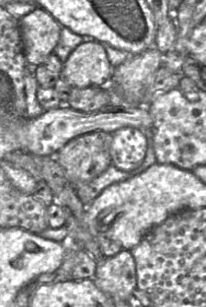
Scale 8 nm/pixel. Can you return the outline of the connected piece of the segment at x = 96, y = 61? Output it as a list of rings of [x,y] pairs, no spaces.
[[[99,41],[78,45],[63,64],[61,77],[73,88],[103,87],[112,81],[113,67]]]

